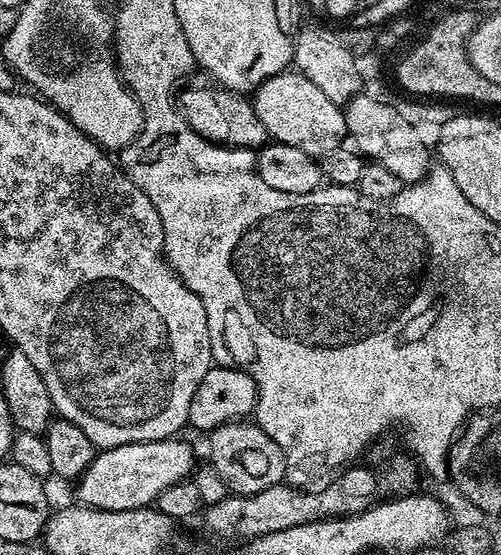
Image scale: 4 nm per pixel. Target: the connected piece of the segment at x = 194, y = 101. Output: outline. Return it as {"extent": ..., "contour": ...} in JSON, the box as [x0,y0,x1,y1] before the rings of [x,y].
{"extent":[178,88,270,150],"contour":[[[188,88],[179,93],[178,107],[184,121],[204,139],[225,146],[259,150],[269,143],[270,137],[262,118],[258,118],[255,103],[247,95],[231,92],[228,88]]]}

